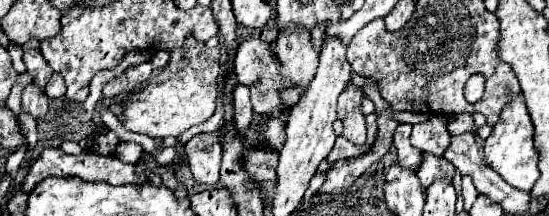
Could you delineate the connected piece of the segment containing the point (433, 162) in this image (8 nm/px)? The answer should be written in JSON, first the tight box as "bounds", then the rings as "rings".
{"bounds":[417,154,455,188],"rings":[[[423,154],[423,162],[419,164],[419,170],[417,170],[417,176],[425,188],[437,176],[451,176],[453,178],[453,174],[455,174],[453,164],[449,164],[447,160],[443,160],[439,156],[433,156],[433,154]]]}

